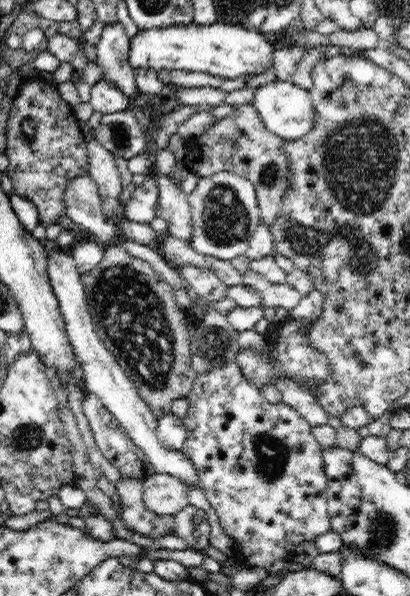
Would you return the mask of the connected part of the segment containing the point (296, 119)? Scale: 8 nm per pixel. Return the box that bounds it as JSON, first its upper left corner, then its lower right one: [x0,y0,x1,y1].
[251,81,317,142]

